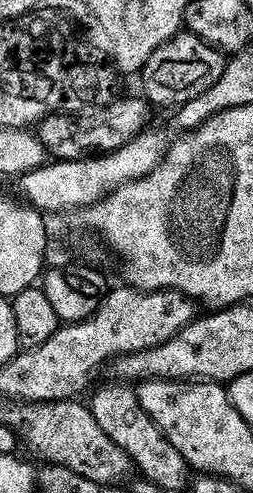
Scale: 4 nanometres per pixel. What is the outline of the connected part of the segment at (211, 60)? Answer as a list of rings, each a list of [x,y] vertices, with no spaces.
[[[182,29],[166,43],[159,45],[159,49],[151,53],[151,57],[147,57],[144,67],[139,72],[144,87],[144,98],[150,104],[158,103],[161,107],[176,109],[181,104],[191,101],[191,97],[199,97],[199,93],[211,89],[211,85],[219,81],[226,62],[226,56],[216,47],[203,41],[192,31]]]

